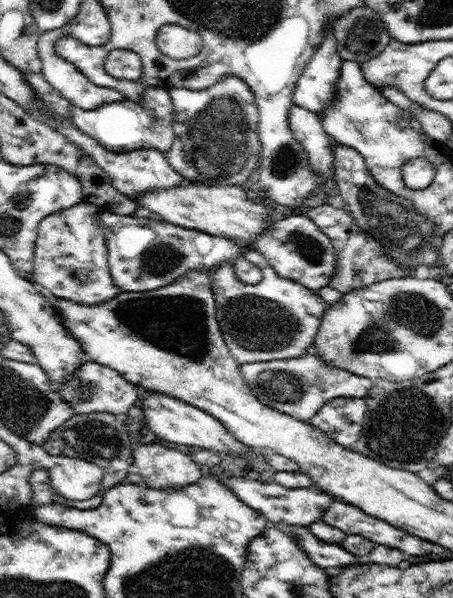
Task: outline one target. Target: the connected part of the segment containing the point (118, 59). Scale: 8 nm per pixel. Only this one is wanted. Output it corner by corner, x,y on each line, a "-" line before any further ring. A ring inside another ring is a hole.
113,49
104,59
105,71
117,78
139,82
144,75
140,56
131,50

